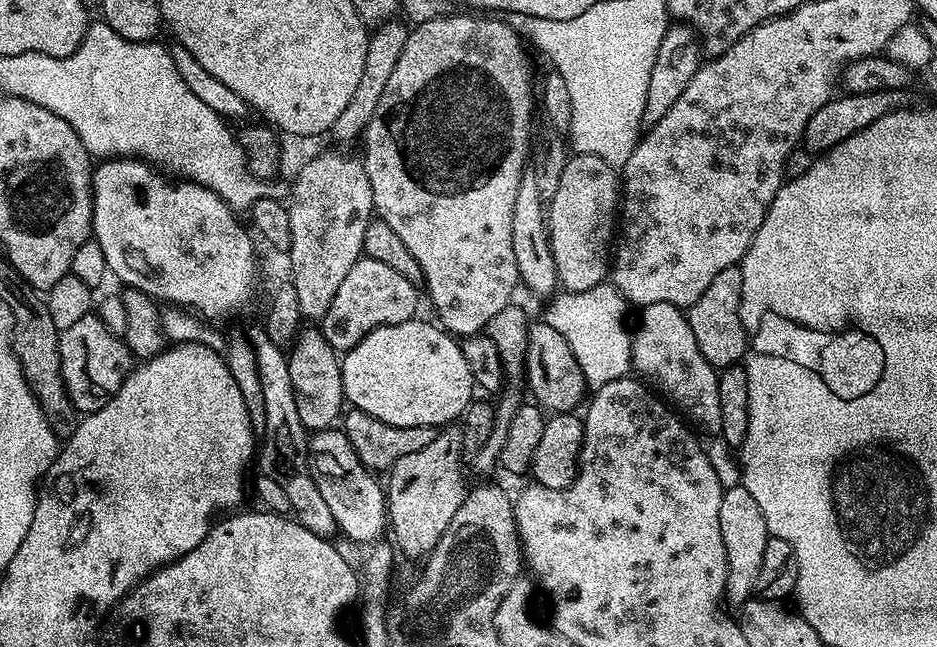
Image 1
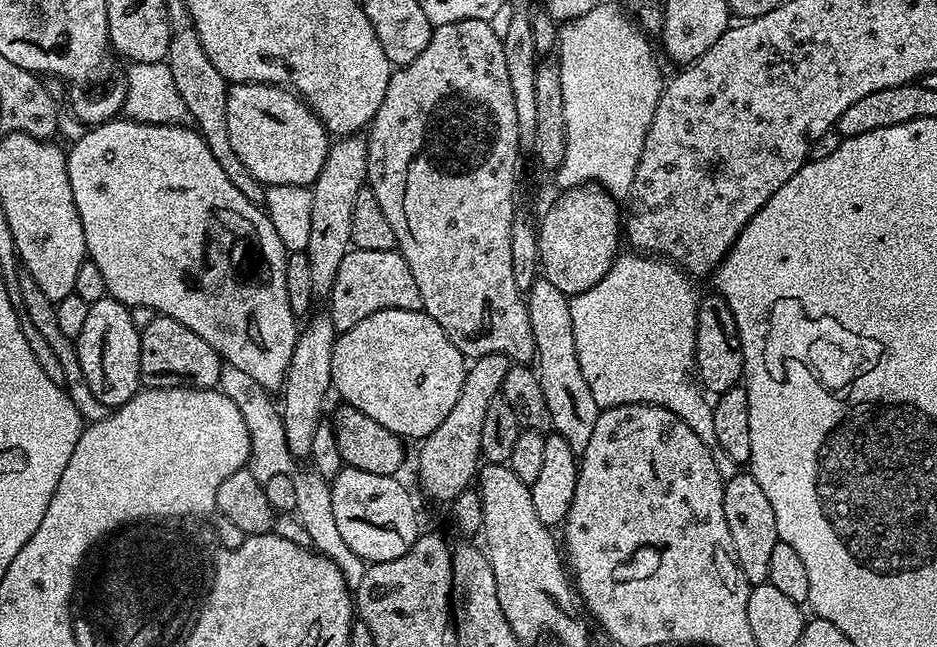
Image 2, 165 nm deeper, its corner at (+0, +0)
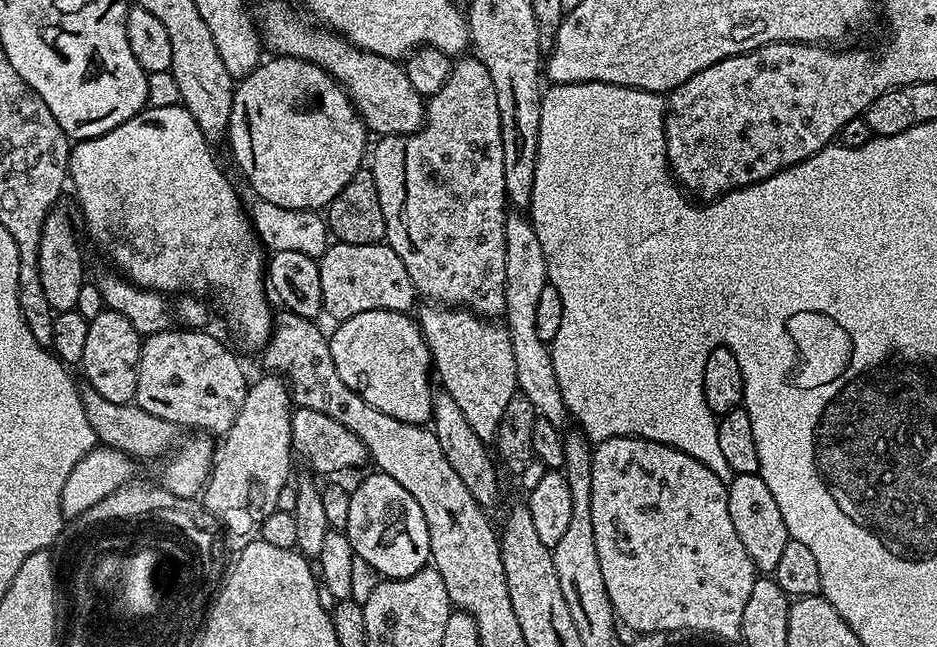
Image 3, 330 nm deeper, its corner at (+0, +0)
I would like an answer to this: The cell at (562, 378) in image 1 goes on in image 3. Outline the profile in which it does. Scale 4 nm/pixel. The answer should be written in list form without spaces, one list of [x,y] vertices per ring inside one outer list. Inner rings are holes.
[[[472,54],[457,59],[450,70],[450,78],[446,78],[442,90],[427,97],[424,127],[419,128],[417,132],[411,132],[408,136],[379,137],[370,152],[370,170],[378,186],[378,202],[382,202],[382,214],[386,218],[386,243],[394,250],[394,254],[398,254],[398,258],[402,258],[402,266],[406,266],[406,274],[410,274],[410,282],[414,282],[417,293],[423,299],[424,296],[428,299],[425,301],[436,306],[462,308],[475,312],[481,318],[499,317],[504,311],[504,279],[506,278],[504,204],[506,208],[509,199],[506,194],[506,178],[502,170],[502,122],[498,122],[498,94],[494,94],[494,82],[490,82],[490,70],[485,64]]]

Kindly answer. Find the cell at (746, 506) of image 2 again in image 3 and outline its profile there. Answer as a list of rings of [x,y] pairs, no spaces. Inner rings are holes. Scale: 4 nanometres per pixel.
[[[759,474],[733,475],[727,485],[730,522],[734,522],[734,530],[738,530],[738,539],[742,541],[742,546],[746,546],[746,554],[750,554],[757,573],[775,573],[790,537],[786,522],[782,522],[782,510],[778,510],[778,502],[774,502],[774,494],[770,494],[770,486],[766,486]]]

